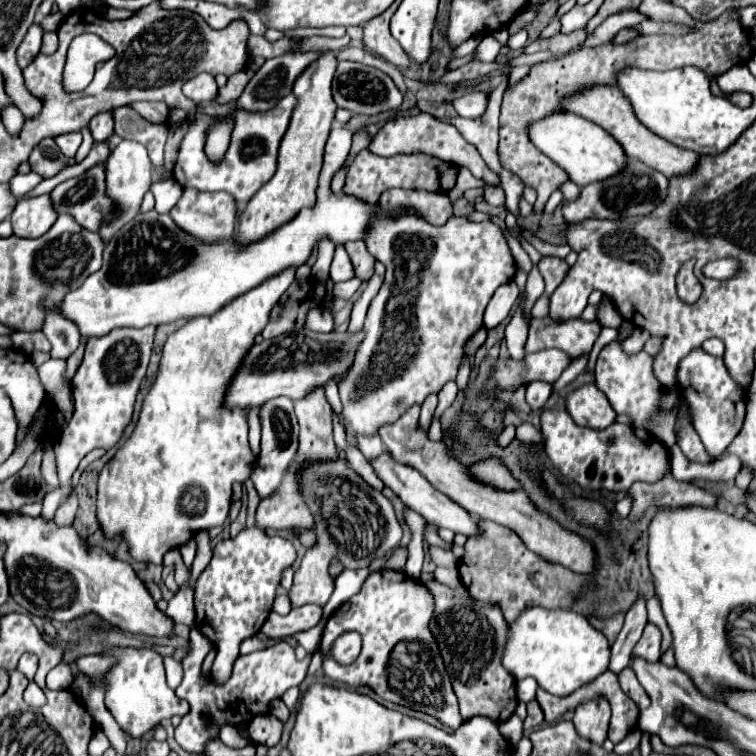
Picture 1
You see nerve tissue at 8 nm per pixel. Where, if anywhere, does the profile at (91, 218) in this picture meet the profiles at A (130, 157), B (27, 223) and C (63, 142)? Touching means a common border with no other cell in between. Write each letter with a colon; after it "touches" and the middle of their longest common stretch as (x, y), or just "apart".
A: touches (107, 197)
B: touches (52, 204)
C: apart

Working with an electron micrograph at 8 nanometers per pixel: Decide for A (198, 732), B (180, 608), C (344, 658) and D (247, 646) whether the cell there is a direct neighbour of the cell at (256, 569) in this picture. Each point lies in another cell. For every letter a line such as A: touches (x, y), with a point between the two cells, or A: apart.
A: touches (229, 677)
B: touches (194, 606)
C: apart
D: touches (242, 640)

